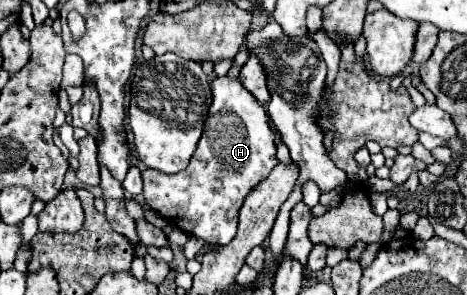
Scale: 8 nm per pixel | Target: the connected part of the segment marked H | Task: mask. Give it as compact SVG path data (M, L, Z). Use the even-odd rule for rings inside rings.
M216 77L212 81L212 105L208 111L208 119L204 123L202 139L190 159L190 165L174 175L158 173L156 169L142 171L144 179L144 199L150 209L162 215L170 225L182 229L192 237L200 237L206 243L226 245L234 239L238 227L238 211L240 211L246 195L278 165L276 159L276 133L270 127L270 117L266 109L240 85L238 79Z

